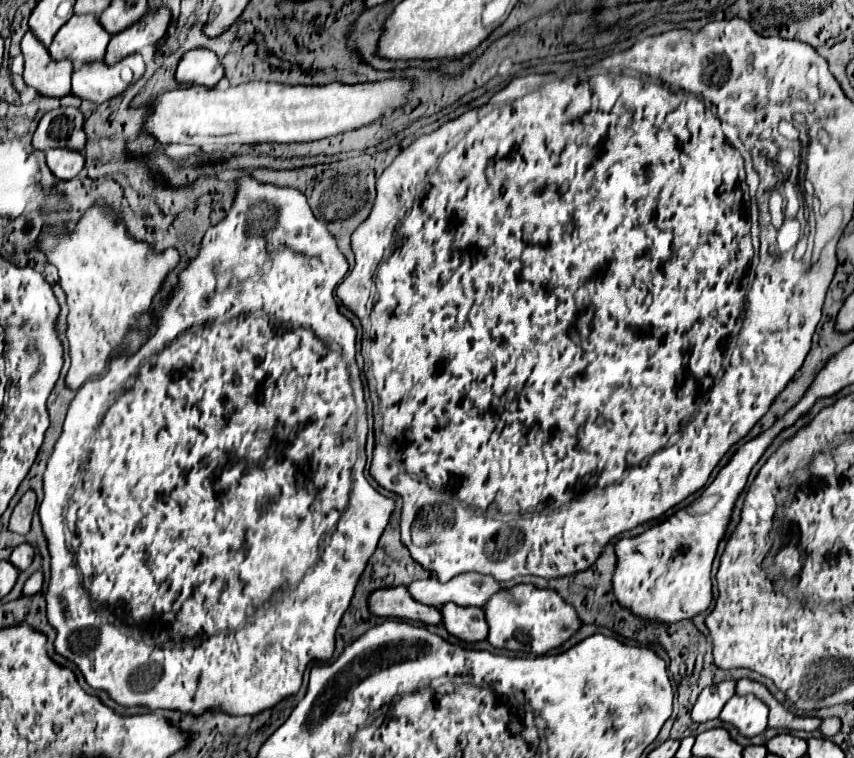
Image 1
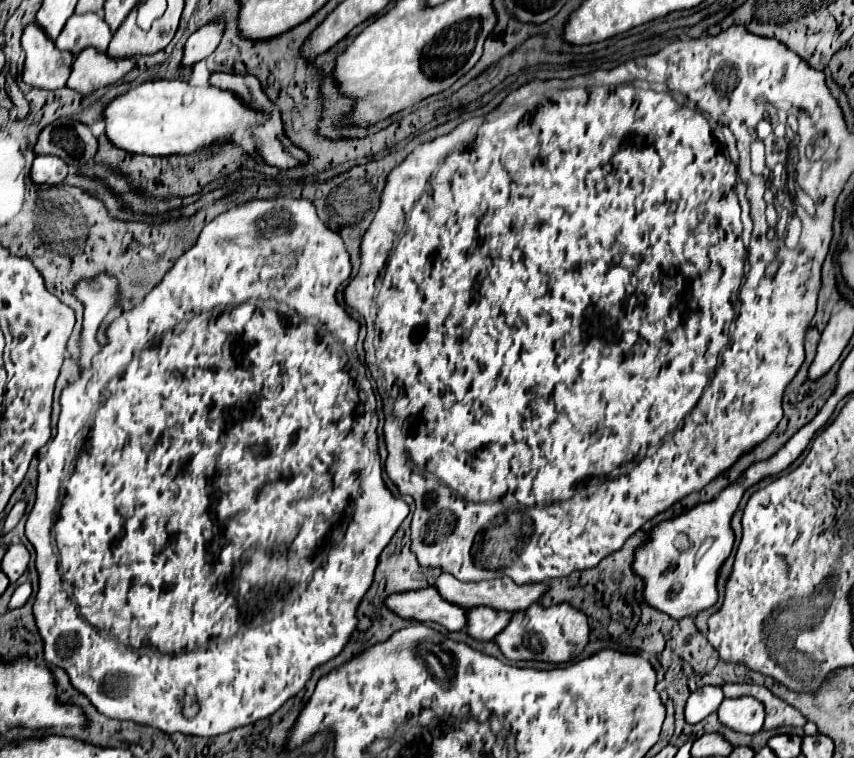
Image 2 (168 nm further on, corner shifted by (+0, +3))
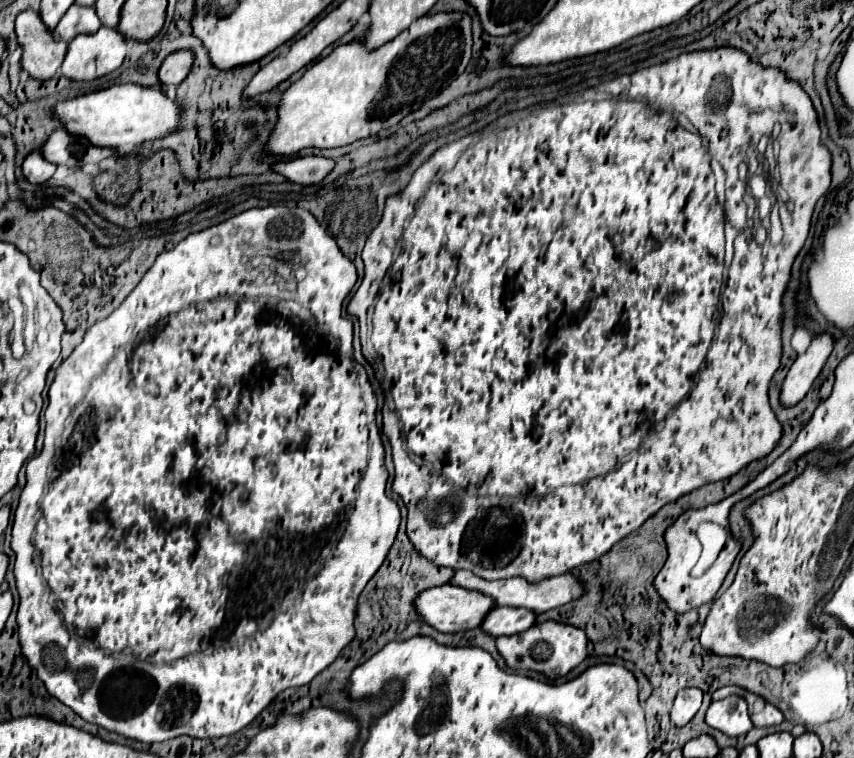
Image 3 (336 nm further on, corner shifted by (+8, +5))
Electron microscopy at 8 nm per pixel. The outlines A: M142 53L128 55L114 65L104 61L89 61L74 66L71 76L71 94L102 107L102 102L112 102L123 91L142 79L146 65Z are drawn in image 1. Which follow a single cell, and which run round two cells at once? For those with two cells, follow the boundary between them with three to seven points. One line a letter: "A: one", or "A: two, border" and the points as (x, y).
A: one

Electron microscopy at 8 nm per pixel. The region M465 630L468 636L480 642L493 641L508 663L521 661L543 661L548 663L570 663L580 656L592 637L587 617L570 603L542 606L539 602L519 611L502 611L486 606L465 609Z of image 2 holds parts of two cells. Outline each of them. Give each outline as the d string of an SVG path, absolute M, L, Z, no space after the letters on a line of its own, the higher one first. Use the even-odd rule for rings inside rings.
M532 603L524 610L511 612L508 624L493 637L493 643L508 663L520 664L521 661L543 661L548 663L570 663L580 656L592 637L587 617L570 603L558 603L542 606Z
M472 606L465 609L465 630L468 636L480 642L493 641L506 627L511 612L486 606Z

